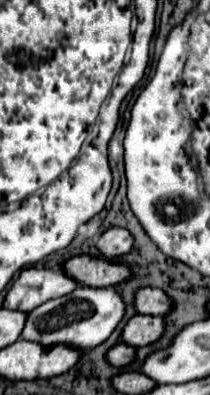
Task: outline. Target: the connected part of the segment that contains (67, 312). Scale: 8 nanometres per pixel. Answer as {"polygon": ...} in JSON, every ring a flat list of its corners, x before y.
{"polygon":[[77,288,71,292,71,296,61,296,55,300,49,300,47,304,41,304,33,312,27,314,27,328,23,330,25,340,35,340,41,344,75,344,79,348,95,348,101,342,105,342,113,330,119,326,119,322,125,316,125,300,123,296,113,288]]}

